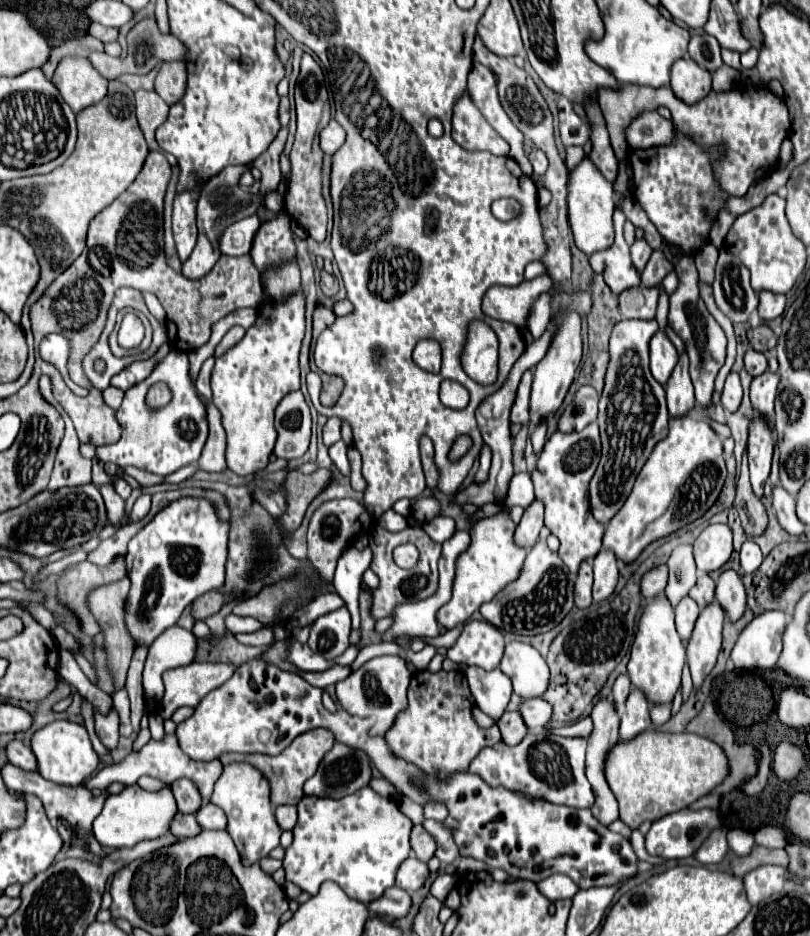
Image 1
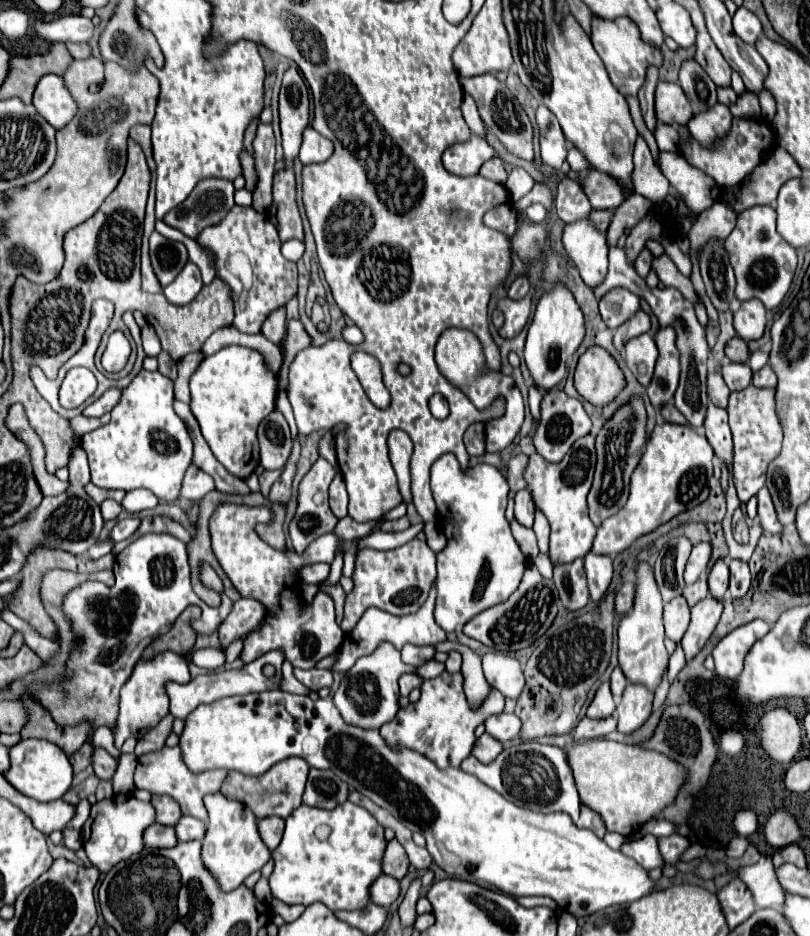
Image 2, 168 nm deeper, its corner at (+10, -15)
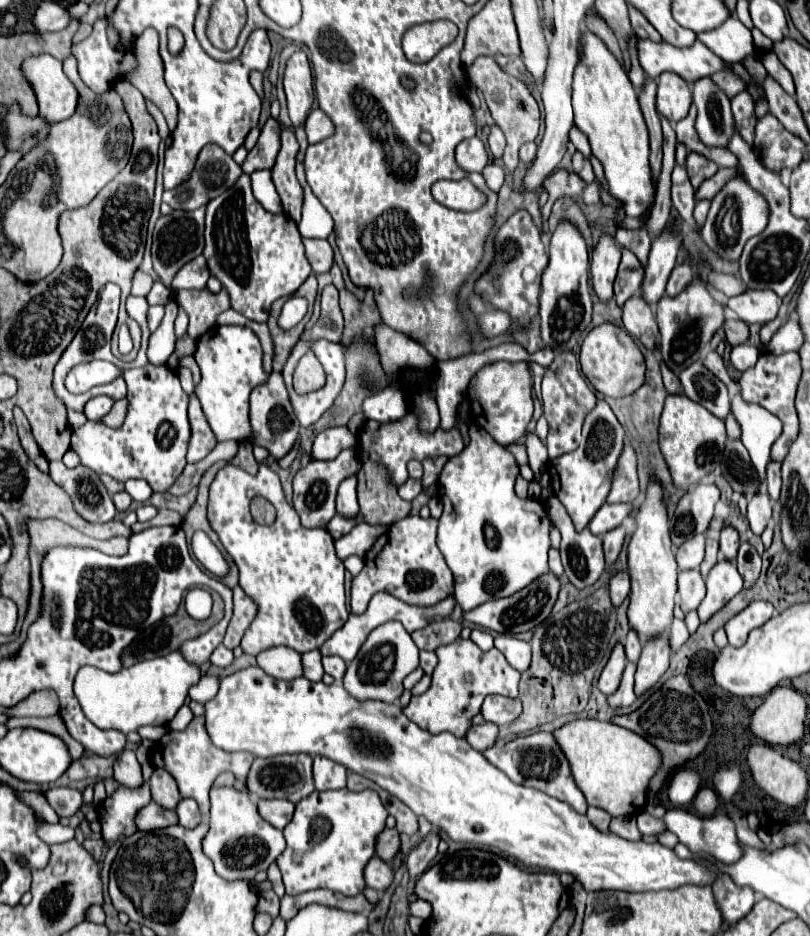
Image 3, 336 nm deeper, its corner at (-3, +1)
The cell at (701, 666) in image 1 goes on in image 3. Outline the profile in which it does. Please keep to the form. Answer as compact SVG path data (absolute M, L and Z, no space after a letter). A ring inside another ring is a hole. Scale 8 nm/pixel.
M719 560L707 576L707 596L699 606L699 620L705 622L709 616L719 612L733 596L743 590L743 578L729 560Z

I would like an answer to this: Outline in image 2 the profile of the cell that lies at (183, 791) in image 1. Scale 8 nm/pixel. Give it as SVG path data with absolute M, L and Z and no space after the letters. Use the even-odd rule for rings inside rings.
M152 796L152 806L156 808L156 822L164 826L176 826L182 816L180 806L170 796Z

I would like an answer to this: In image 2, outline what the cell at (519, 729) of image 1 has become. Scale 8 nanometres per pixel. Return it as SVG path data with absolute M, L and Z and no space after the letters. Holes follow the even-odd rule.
M482 734L476 744L474 744L474 750L472 750L472 756L476 756L482 764L488 764L492 762L498 754L502 752L502 744L498 740L492 740L488 734Z

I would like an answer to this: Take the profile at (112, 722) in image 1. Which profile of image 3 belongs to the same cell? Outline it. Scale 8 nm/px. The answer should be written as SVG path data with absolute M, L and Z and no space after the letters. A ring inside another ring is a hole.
M123 750L115 764L113 764L113 770L115 770L115 780L123 786L129 786L129 788L137 788L143 784L143 778L141 778L141 766L135 758L135 752L133 750Z

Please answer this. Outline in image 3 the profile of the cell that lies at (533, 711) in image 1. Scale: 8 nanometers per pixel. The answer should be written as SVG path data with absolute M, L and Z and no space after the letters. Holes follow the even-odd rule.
M487 696L481 714L487 722L493 722L497 726L511 724L519 714L523 712L523 704L519 698L505 698L505 696Z

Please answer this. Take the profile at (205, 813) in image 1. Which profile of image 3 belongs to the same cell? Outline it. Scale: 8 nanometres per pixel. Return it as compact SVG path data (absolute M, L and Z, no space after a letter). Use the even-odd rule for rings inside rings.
M185 798L185 800L179 802L177 816L179 816L179 824L185 826L185 828L195 828L203 820L201 810L197 808L197 802L195 800L189 800L189 798Z

